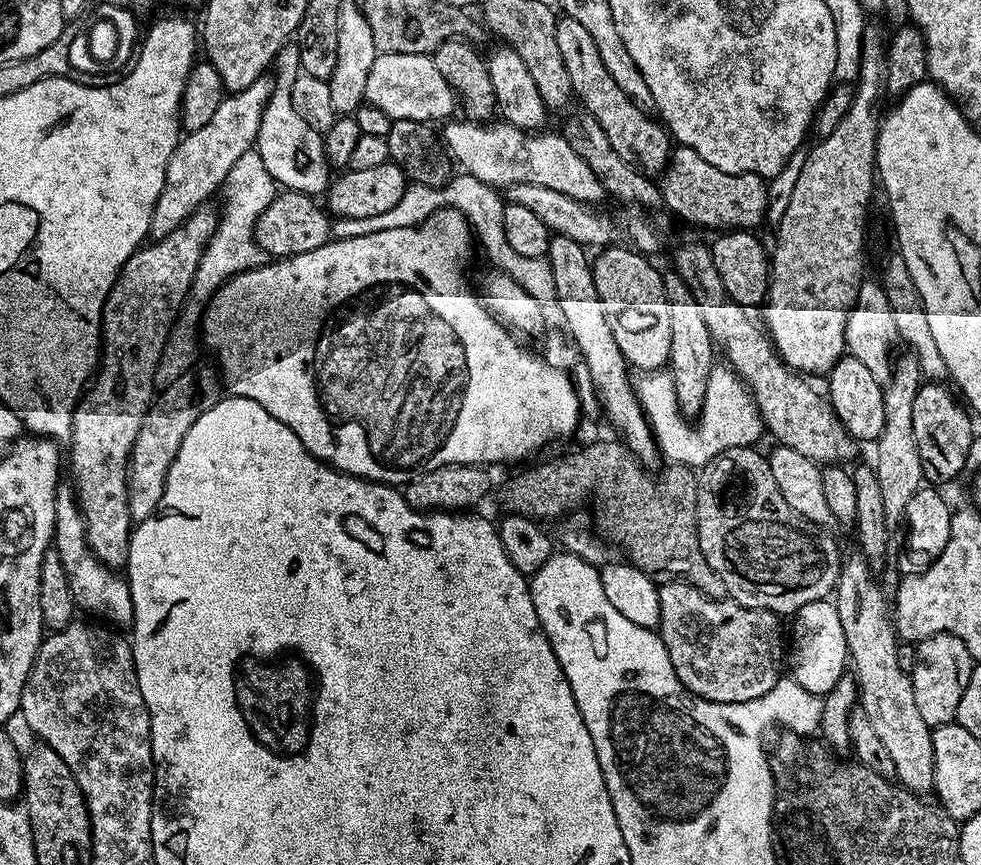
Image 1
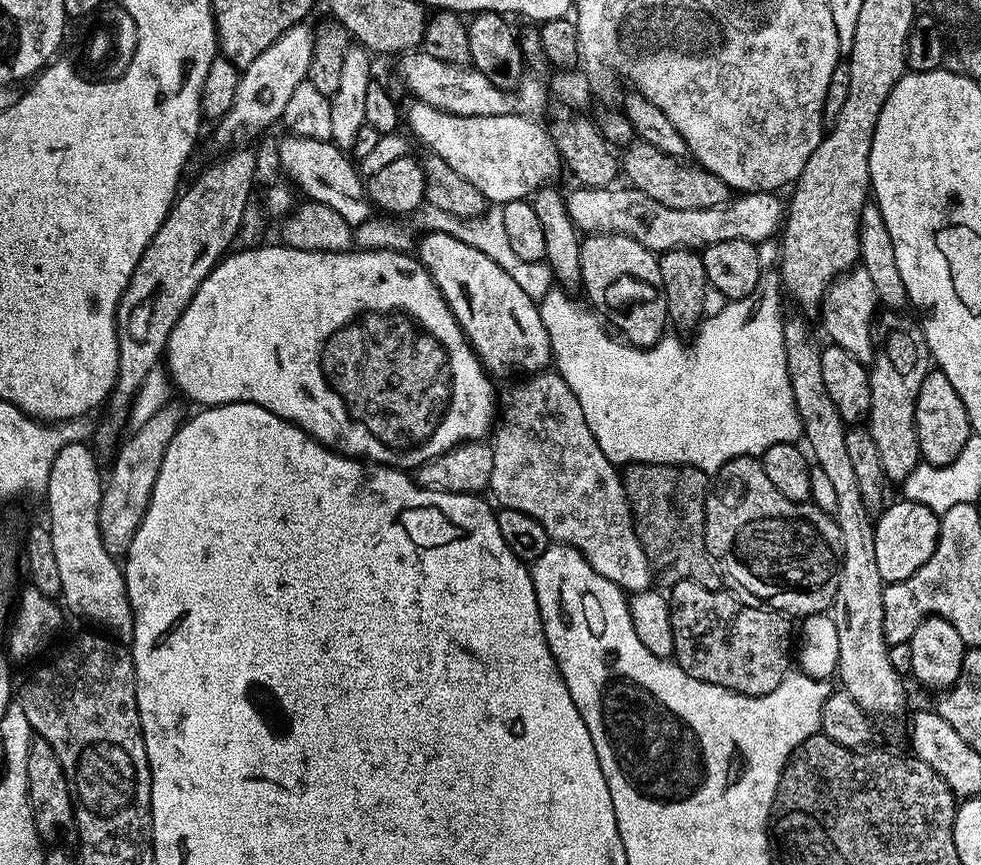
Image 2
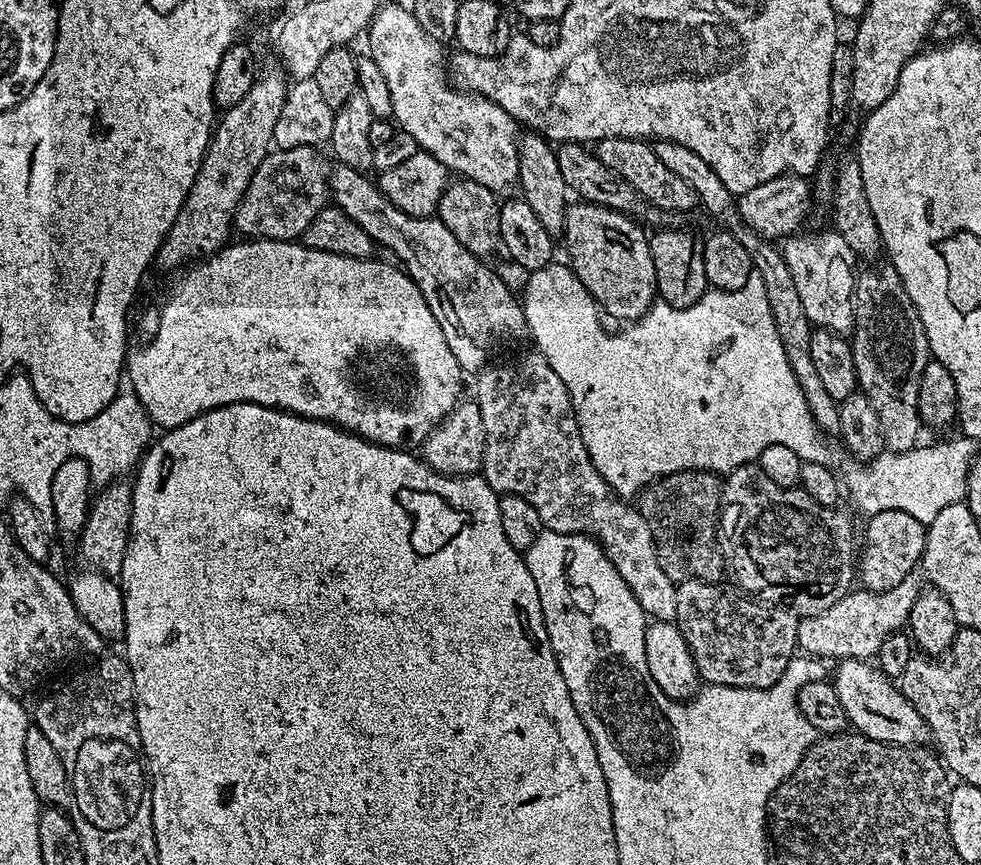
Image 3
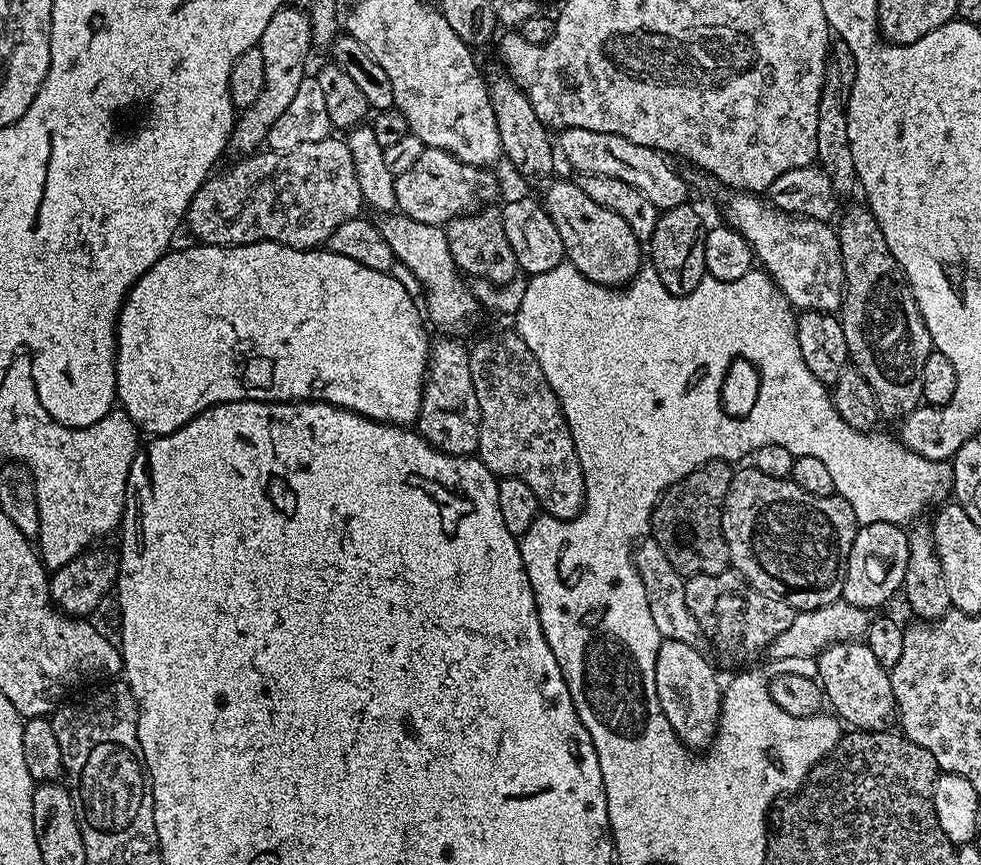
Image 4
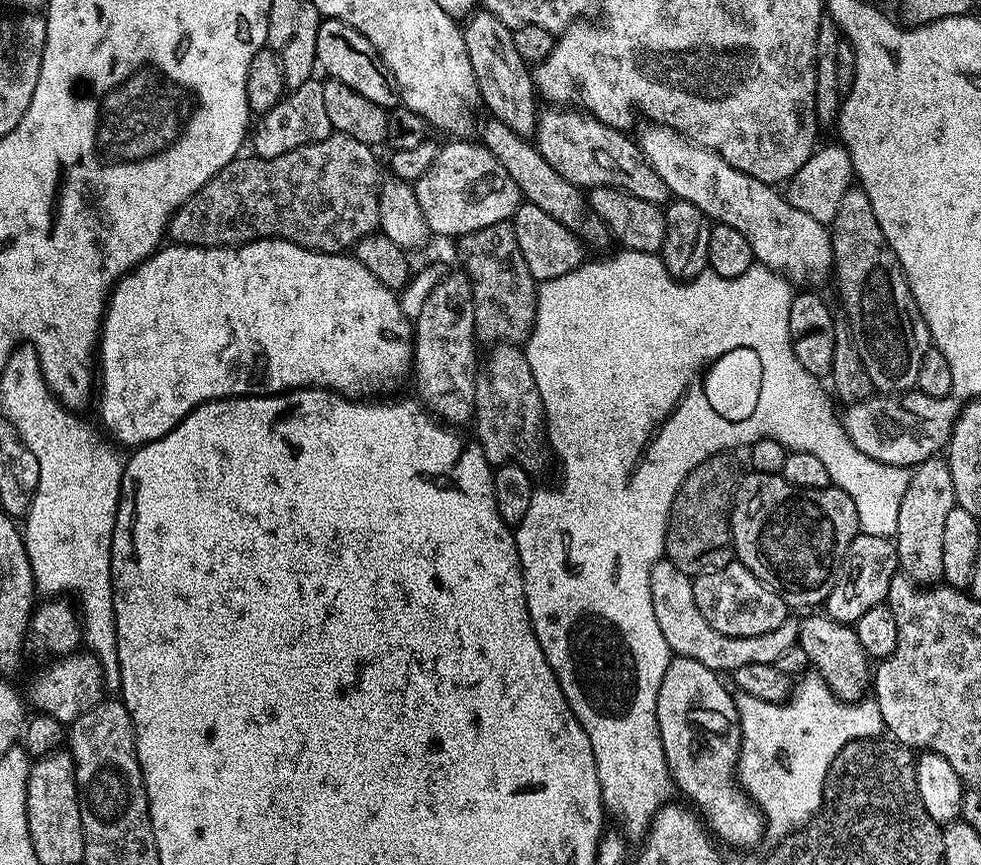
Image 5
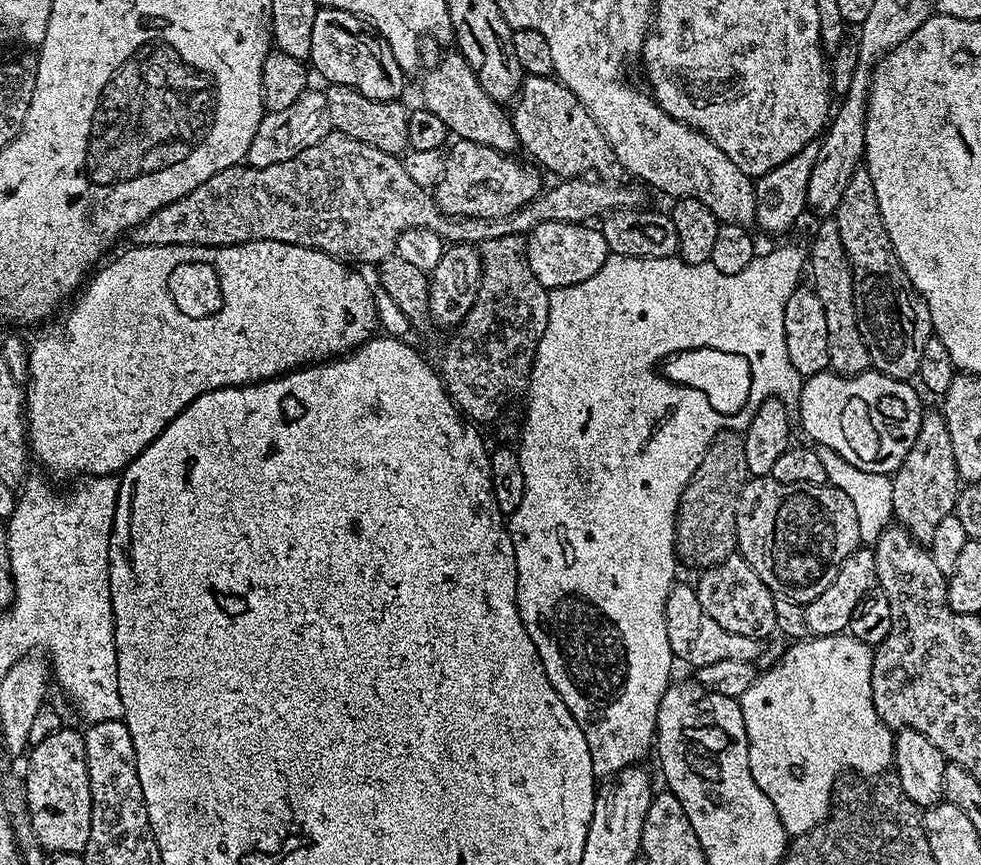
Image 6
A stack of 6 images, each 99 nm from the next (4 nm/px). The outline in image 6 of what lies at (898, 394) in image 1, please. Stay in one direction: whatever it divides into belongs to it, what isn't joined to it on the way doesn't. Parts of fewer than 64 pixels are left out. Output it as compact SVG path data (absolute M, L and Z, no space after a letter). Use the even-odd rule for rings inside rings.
M861 166L854 170L854 174L850 174L850 182L842 194L842 202L838 202L838 210L834 219L838 226L838 234L842 236L842 246L848 264L852 267L852 289L854 290L858 330L862 334L862 342L866 342L869 365L892 380L911 381L920 371L922 350L934 334L932 319L926 302L916 293L916 287L910 282L902 262L898 262L898 254L894 254L890 234L886 234L886 226L878 210L874 182L870 182L867 168Z

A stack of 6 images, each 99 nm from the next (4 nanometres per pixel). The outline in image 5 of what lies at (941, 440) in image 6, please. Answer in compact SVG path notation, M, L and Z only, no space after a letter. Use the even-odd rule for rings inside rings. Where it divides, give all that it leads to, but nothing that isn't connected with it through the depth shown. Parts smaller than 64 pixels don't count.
M931 456L926 462L916 465L912 472L910 486L902 497L902 507L898 510L898 526L894 543L899 567L921 585L931 585L944 575L942 537L946 531L946 517L955 507L957 502L954 478L950 478L947 459Z

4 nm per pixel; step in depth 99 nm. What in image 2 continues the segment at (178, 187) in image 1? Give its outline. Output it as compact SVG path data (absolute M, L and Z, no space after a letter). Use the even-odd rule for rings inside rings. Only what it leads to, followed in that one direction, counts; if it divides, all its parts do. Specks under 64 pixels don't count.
M307 23L296 24L283 32L274 43L266 46L250 66L243 69L238 82L238 91L234 94L234 102L230 110L215 125L216 140L220 144L228 144L235 136L248 136L251 132L260 132L272 123L279 121L286 110L286 102L294 95L294 90L305 83L310 70L312 57L313 29Z

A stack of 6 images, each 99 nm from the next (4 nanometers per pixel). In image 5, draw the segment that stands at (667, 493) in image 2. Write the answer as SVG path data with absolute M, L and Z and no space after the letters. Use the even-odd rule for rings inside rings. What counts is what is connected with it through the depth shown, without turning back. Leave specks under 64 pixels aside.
M728 454L711 456L706 462L694 466L672 503L664 556L687 576L695 578L703 572L713 572L733 563L732 500L736 496L738 471L730 457Z

